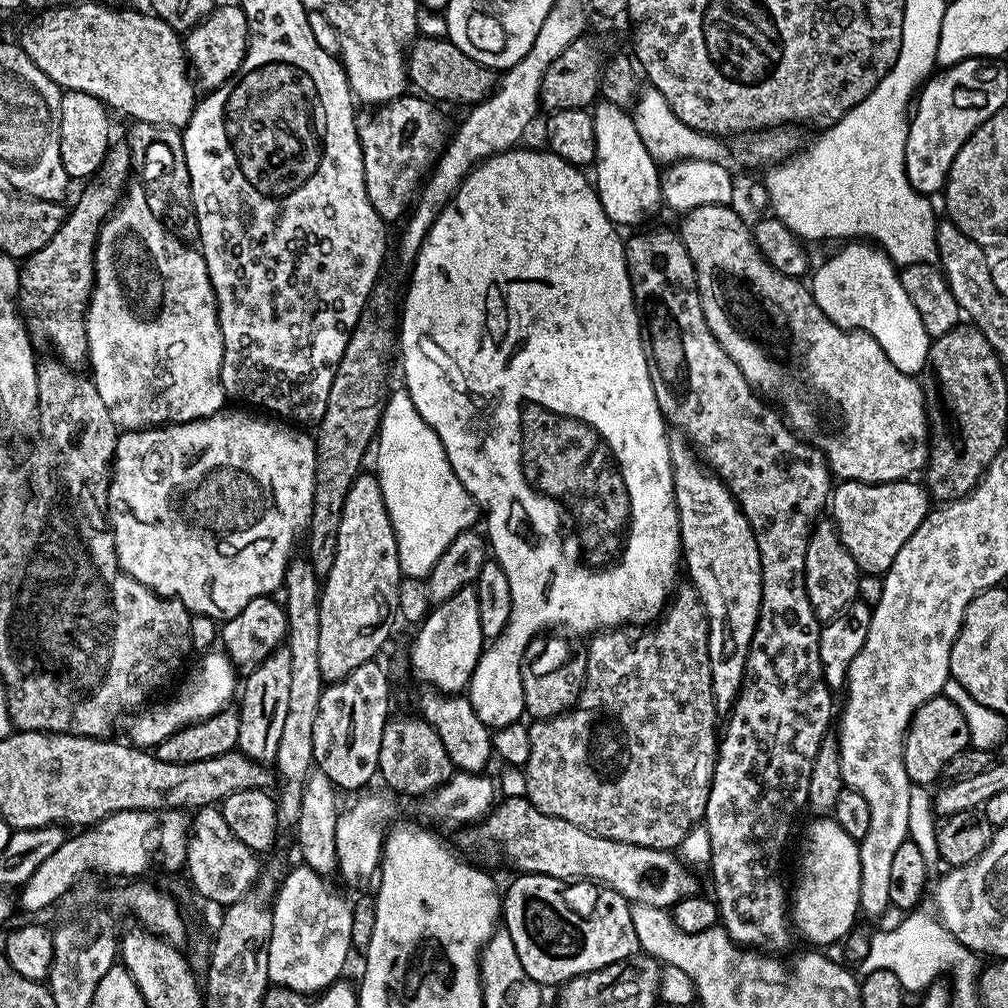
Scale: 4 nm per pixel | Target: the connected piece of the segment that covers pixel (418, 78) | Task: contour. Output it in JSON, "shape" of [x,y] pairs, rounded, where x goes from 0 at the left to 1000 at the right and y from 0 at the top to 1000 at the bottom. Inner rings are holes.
{"shape":[[[418,35],[409,41],[404,62],[406,84],[416,94],[430,101],[436,101],[438,104],[476,103],[494,86],[493,68],[483,67],[481,63],[470,62],[470,58],[458,54],[458,50],[454,50],[454,46],[450,46],[443,38]]]}

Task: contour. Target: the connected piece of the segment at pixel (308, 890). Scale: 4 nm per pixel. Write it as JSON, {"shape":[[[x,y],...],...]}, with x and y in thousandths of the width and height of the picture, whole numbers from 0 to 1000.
{"shape":[[[305,859],[290,861],[286,865],[286,870],[277,874],[276,880],[272,886],[272,896],[270,902],[270,926],[268,927],[268,938],[266,939],[266,970],[267,973],[276,978],[284,978],[288,982],[296,982],[303,986],[316,986],[321,981],[326,980],[329,976],[338,971],[337,963],[341,960],[341,955],[345,952],[345,944],[350,943],[349,932],[347,931],[347,915],[349,914],[349,897],[341,894],[331,882],[325,878],[326,874],[320,869],[316,869],[312,862]]]}

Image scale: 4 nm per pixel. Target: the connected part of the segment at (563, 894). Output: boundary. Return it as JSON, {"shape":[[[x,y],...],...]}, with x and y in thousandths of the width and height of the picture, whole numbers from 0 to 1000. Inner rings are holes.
{"shape":[[[516,867],[511,871],[513,873],[505,879],[504,886],[501,884],[498,889],[498,917],[509,932],[510,941],[522,966],[533,976],[555,978],[573,966],[588,964],[597,958],[620,952],[622,948],[632,947],[633,930],[629,927],[627,897],[608,881],[585,873],[564,875],[549,869]]]}

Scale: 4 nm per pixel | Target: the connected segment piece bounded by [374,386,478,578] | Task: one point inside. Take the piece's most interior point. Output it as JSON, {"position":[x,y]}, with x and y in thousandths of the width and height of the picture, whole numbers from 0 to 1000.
{"position":[425,503]}

